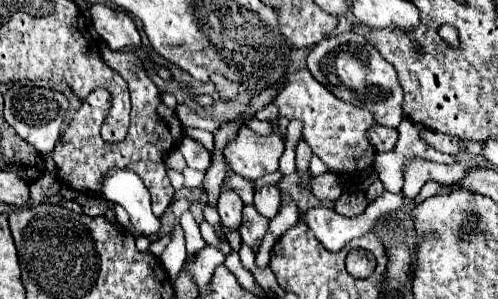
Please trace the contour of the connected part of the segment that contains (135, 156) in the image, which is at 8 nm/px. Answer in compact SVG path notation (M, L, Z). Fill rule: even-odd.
M105 41L99 43L103 61L117 71L129 85L131 93L131 129L125 141L121 143L107 143L99 135L99 127L109 111L109 93L107 91L95 91L89 95L81 109L75 111L71 123L67 125L63 137L57 141L53 149L53 161L57 163L57 175L61 179L61 185L71 187L79 193L87 195L101 195L101 179L105 177L105 171L109 169L129 169L135 171L143 185L151 193L153 213L157 217L163 215L163 211L173 201L173 187L167 177L167 169L163 163L163 157L167 151L179 145L183 139L183 125L177 119L175 111L163 103L163 91L147 77L143 61L131 53L131 51L113 51Z

